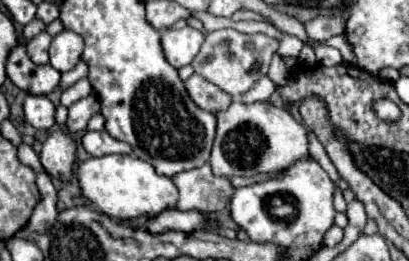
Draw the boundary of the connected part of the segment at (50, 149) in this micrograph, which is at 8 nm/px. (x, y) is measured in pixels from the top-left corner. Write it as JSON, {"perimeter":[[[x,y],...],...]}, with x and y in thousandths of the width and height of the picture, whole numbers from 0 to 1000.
{"perimeter":[[[125,506],[120,529],[105,544],[95,613],[120,674],[144,682],[149,697],[174,697],[178,636],[193,621],[188,544],[164,506]]]}

